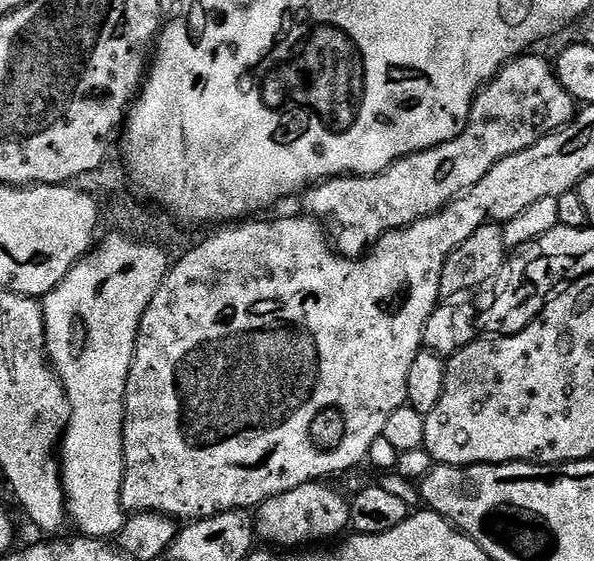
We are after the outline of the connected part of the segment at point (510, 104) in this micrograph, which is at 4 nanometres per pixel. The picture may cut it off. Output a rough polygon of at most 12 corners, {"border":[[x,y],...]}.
{"border":[[535,53],[478,93],[450,143],[307,190],[348,259],[461,199],[574,120]]}

